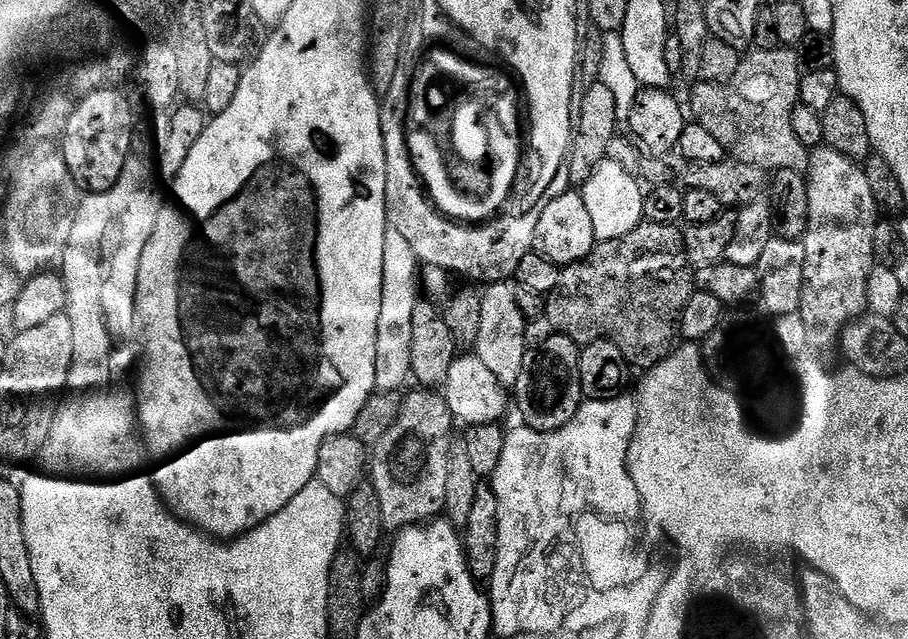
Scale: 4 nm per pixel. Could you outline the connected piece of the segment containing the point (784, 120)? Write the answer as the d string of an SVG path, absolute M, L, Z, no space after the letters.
M771 46L772 48L768 48L765 52L752 52L749 56L745 55L743 59L740 61L740 65L738 66L737 73L734 74L731 81L728 83L705 83L700 82L695 85L696 89L692 92L692 112L690 108L690 116L695 123L698 123L704 127L705 130L708 130L710 134L714 136L718 140L718 142L722 142L722 146L724 147L725 153L733 161L738 163L748 164L750 166L755 166L757 168L768 168L770 171L777 172L782 169L788 169L792 171L798 171L800 173L807 173L809 168L809 155L810 148L807 148L806 145L800 141L800 136L796 133L796 128L792 125L792 115L795 114L796 108L798 109L798 105L800 104L800 78L802 75L802 57L797 51L795 47L792 46Z

